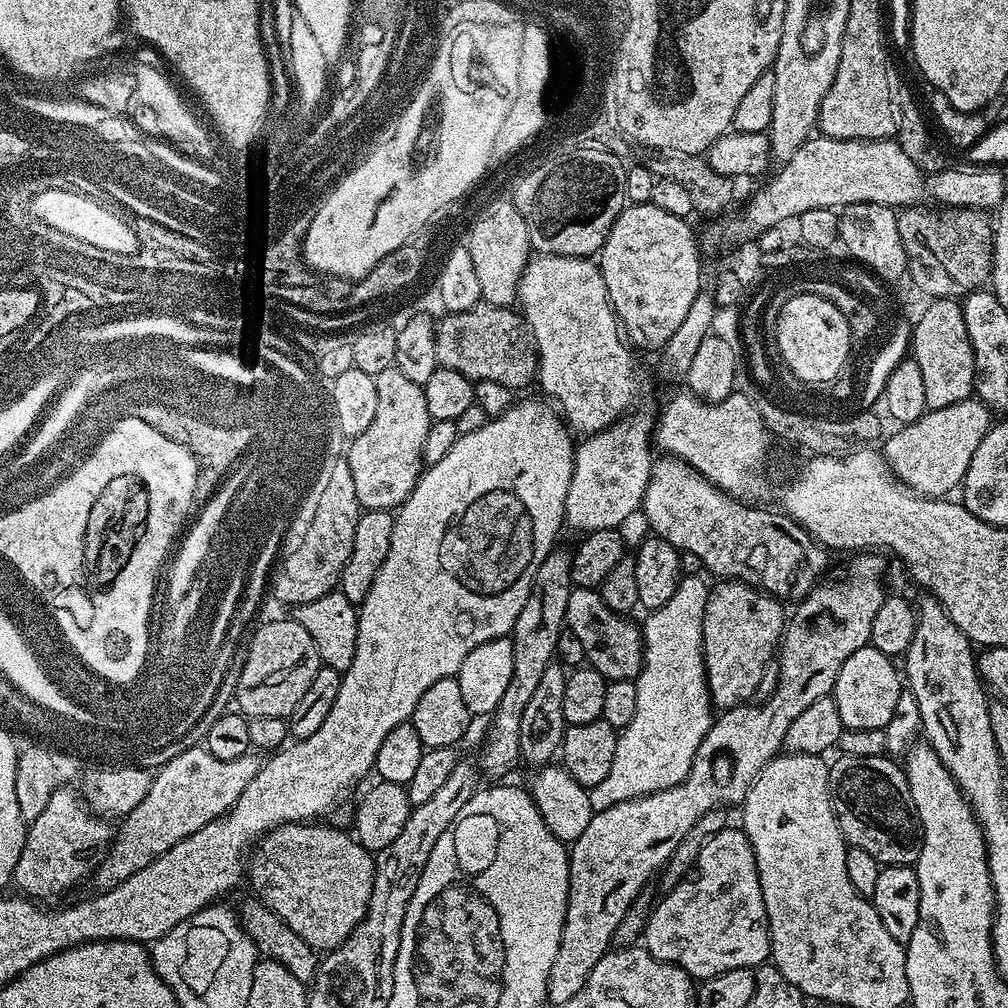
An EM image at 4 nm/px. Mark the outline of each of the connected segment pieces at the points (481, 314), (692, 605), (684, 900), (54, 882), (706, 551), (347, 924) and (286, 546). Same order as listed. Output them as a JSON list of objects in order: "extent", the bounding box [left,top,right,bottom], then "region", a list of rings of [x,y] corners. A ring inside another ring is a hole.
[{"extent":[436,302,538,390],"region":[[[483,302],[470,310],[441,315],[436,324],[436,362],[439,367],[458,370],[473,382],[502,382],[519,390],[538,376],[538,353],[519,311]]]},{"extent":[588,576,714,812],"region":[[[684,576],[674,590],[674,598],[666,606],[653,608],[642,620],[644,641],[644,667],[636,677],[638,707],[634,709],[634,722],[626,726],[616,737],[614,763],[610,774],[598,782],[588,793],[593,812],[601,812],[620,802],[649,796],[660,790],[678,786],[690,774],[694,754],[702,746],[702,738],[710,730],[714,719],[714,705],[708,693],[708,679],[704,669],[704,643],[702,642],[702,618],[708,601],[709,585],[703,584],[700,576]]]},{"extent":[642,826,769,978],"region":[[[727,826],[712,837],[697,858],[694,875],[687,875],[661,896],[660,905],[651,909],[642,933],[643,947],[655,960],[676,964],[693,978],[707,978],[735,968],[755,969],[769,959],[768,915],[762,898],[758,866],[752,844],[739,827]]]},{"extent":[12,792,114,898],"region":[[[66,792],[53,794],[50,802],[42,809],[42,814],[38,814],[38,818],[34,818],[27,825],[22,854],[18,854],[18,866],[14,866],[12,875],[15,887],[20,887],[21,889],[17,889],[25,897],[41,898],[40,896],[60,896],[63,892],[78,887],[83,880],[85,883],[103,862],[104,855],[112,846],[114,828],[108,824],[111,823],[104,816],[84,806],[79,797],[72,799]]]},{"extent":[642,455,825,602],"region":[[[665,455],[663,458],[657,459],[652,465],[652,473],[648,479],[646,486],[646,494],[644,495],[644,502],[642,505],[642,516],[648,519],[648,524],[652,527],[651,531],[655,535],[660,536],[666,542],[670,542],[680,552],[689,552],[695,557],[701,558],[705,569],[708,572],[712,571],[714,575],[720,576],[716,578],[727,578],[730,580],[739,580],[741,582],[751,582],[753,585],[759,586],[763,591],[770,596],[775,596],[781,601],[799,602],[816,587],[818,581],[825,575],[824,572],[824,556],[825,553],[821,551],[815,540],[805,532],[801,524],[796,523],[791,516],[785,514],[783,511],[767,512],[764,508],[751,508],[748,502],[741,502],[737,497],[728,495],[727,492],[717,488],[716,485],[711,484],[700,472],[696,472],[688,465],[685,460],[678,460],[674,456]]]},{"extent":[246,822,375,954],"region":[[[324,822],[283,824],[281,828],[273,828],[272,831],[260,837],[246,864],[246,876],[249,881],[252,879],[252,888],[256,891],[253,892],[255,899],[267,906],[274,914],[278,914],[278,918],[282,918],[282,922],[286,922],[286,926],[290,926],[290,930],[294,930],[294,934],[298,934],[298,938],[302,938],[302,942],[306,942],[310,947],[324,954],[331,952],[332,949],[346,942],[352,931],[362,922],[366,914],[367,903],[370,902],[371,887],[374,883],[375,866],[373,864],[373,853],[367,852],[356,840],[355,836],[347,831],[344,832],[339,832],[336,828],[327,828]]]},{"extent":[272,459,361,606],"region":[[[340,459],[338,466],[323,469],[296,510],[295,519],[304,520],[304,525],[298,522],[289,525],[275,561],[272,596],[278,603],[295,606],[315,602],[322,594],[339,589],[342,570],[350,558],[350,550],[354,550],[354,526],[358,526],[361,511],[347,459]]]}]

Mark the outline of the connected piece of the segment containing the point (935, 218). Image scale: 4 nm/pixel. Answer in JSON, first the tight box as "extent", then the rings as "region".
{"extent":[896,206,994,290],"region":[[[905,206],[896,214],[898,234],[904,232],[904,224],[916,224],[916,232],[920,232],[923,241],[930,248],[931,253],[942,262],[947,273],[959,281],[967,290],[980,290],[992,279],[992,238],[994,224],[987,211],[979,208],[953,208],[941,211],[941,216],[936,212],[927,212],[924,206]]]}

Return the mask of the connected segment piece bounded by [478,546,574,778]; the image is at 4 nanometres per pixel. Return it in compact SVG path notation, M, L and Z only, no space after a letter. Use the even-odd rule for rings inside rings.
M560 546L553 547L542 566L538 566L538 574L534 574L530 598L526 598L526 606L522 606L522 614L518 614L518 622L514 622L510 633L514 646L514 674L510 674L510 686L506 686L502 702L498 702L496 711L490 717L492 725L488 728L488 738L480 754L480 762L478 761L479 771L483 775L485 772L488 776L504 778L515 764L521 763L522 710L526 710L530 694L534 694L538 682L542 682L542 670L554 662L558 638L566 630L566 602L570 602L573 587L572 552L563 552Z

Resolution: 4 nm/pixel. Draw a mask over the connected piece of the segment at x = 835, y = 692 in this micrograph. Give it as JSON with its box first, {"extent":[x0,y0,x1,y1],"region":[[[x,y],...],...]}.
{"extent":[832,647,902,730],"region":[[[866,647],[854,650],[842,670],[838,670],[836,684],[832,687],[832,697],[838,702],[838,714],[845,728],[854,730],[885,729],[894,715],[894,708],[902,691],[902,672],[894,665],[893,657],[882,654],[882,650]]]}

